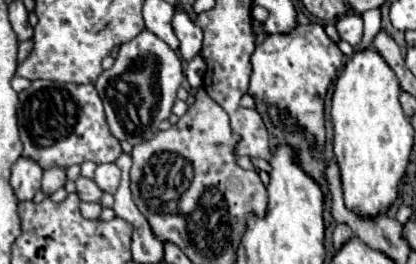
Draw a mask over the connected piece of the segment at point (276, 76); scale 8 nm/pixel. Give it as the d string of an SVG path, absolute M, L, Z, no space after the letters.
M322 24L296 26L290 32L270 34L262 44L256 46L252 54L252 78L250 78L250 96L258 96L272 106L270 118L274 124L280 122L278 110L286 110L290 118L296 120L296 126L306 134L314 136L314 144L324 144L324 98L328 86L336 78L342 66L342 52L326 36Z

